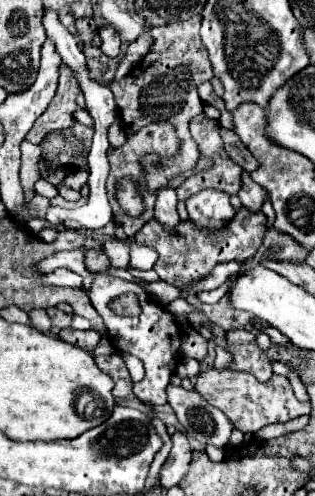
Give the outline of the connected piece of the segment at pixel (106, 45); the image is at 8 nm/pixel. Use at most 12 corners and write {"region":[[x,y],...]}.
{"region":[[114,27],[98,29],[100,49],[116,57],[120,53],[120,37]]}

